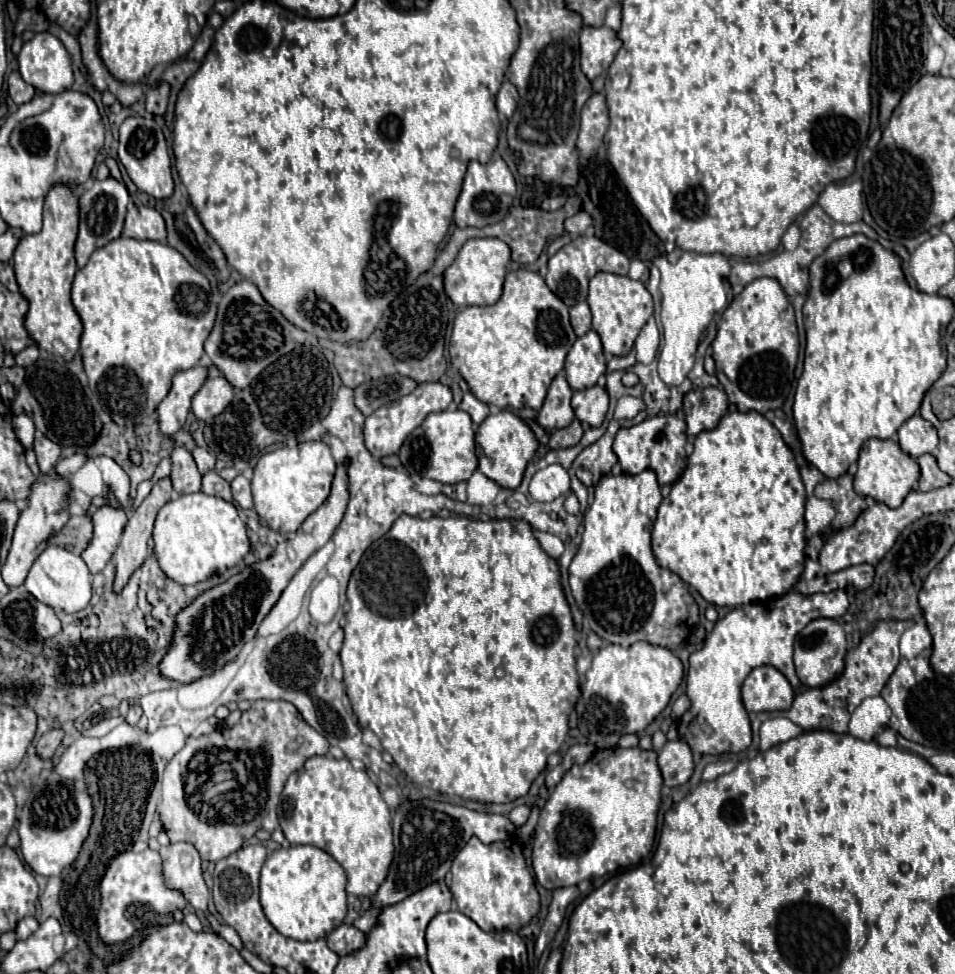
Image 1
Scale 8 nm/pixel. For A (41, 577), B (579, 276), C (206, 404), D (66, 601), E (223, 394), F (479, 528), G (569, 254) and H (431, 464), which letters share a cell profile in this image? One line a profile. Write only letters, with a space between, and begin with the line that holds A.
A D
B G
C E
F
H

